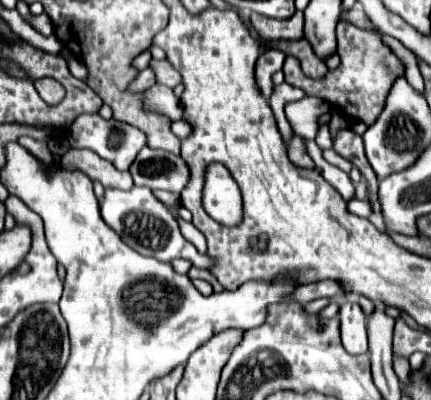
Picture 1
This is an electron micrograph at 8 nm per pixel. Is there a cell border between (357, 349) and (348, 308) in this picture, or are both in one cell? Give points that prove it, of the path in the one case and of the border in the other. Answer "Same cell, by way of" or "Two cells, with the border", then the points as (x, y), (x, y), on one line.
Same cell, by way of (345, 323)

